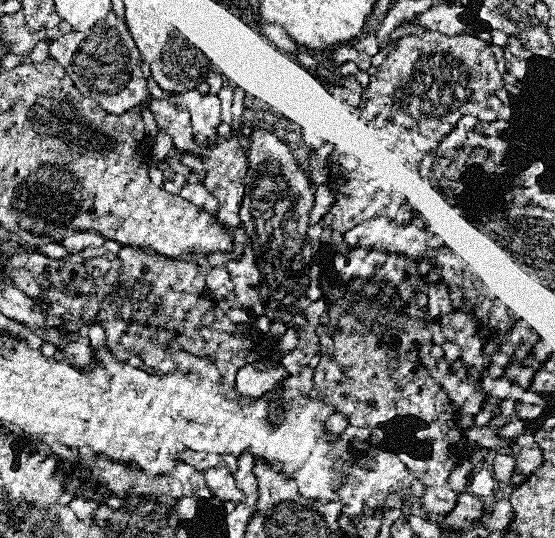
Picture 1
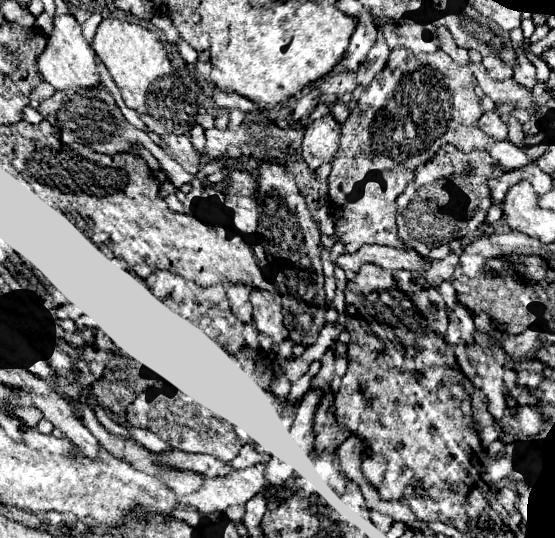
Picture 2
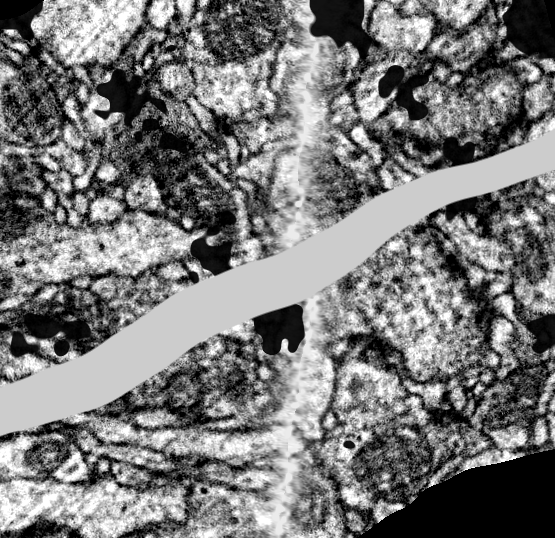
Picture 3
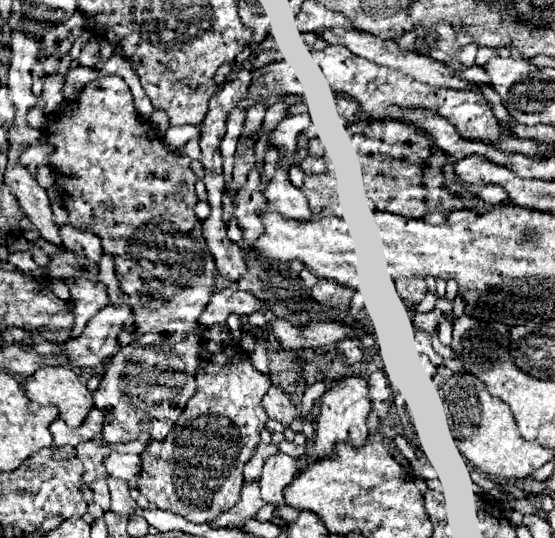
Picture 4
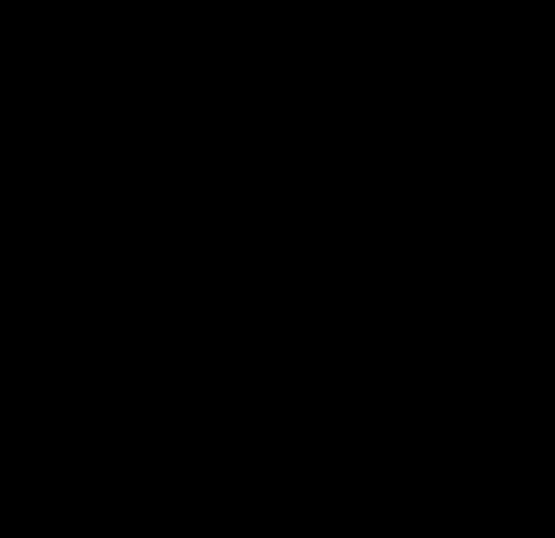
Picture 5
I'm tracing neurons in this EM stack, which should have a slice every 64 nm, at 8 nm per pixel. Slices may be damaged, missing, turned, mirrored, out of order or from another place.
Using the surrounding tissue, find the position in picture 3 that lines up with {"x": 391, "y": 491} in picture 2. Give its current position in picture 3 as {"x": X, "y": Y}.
{"x": 424, "y": 364}

